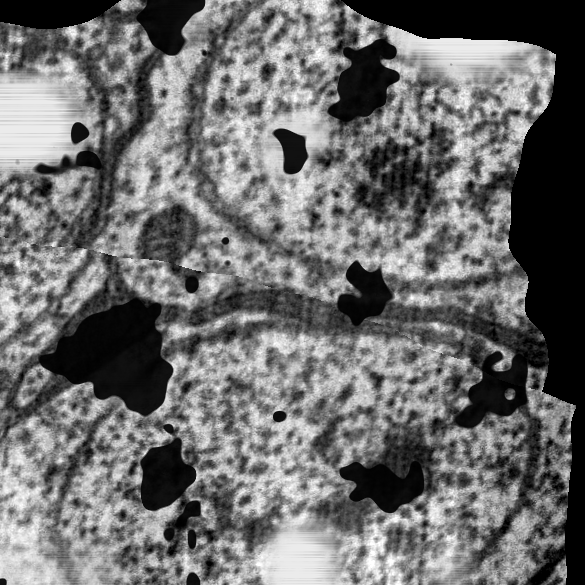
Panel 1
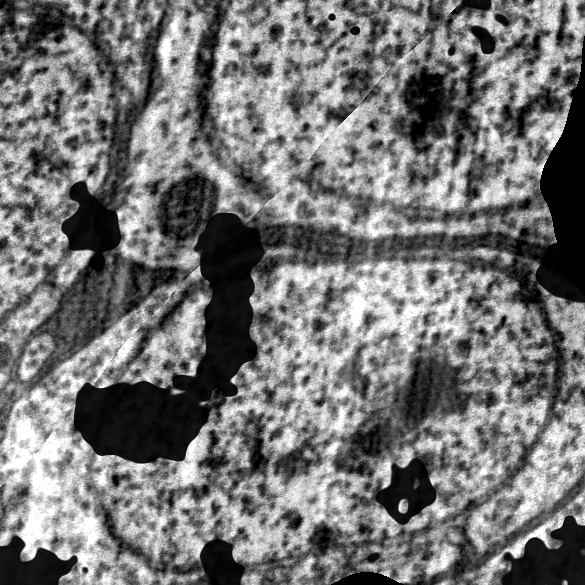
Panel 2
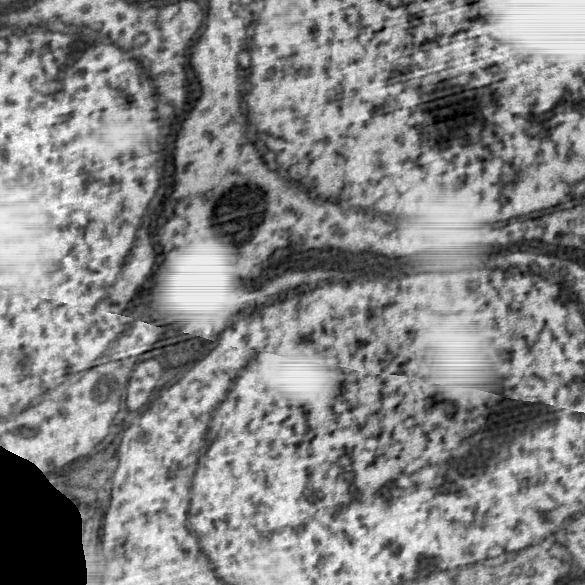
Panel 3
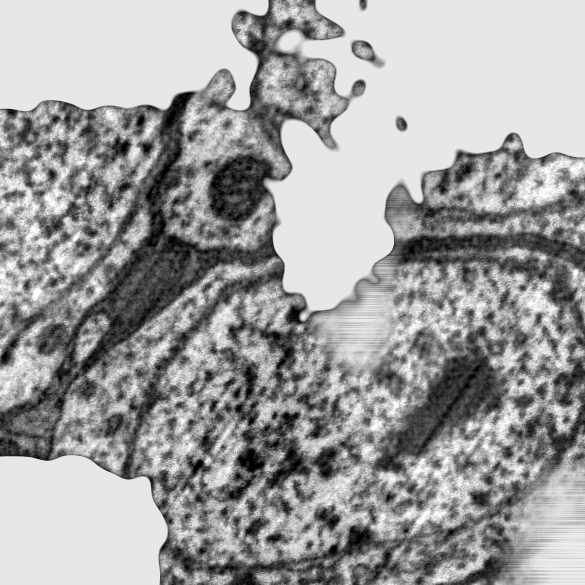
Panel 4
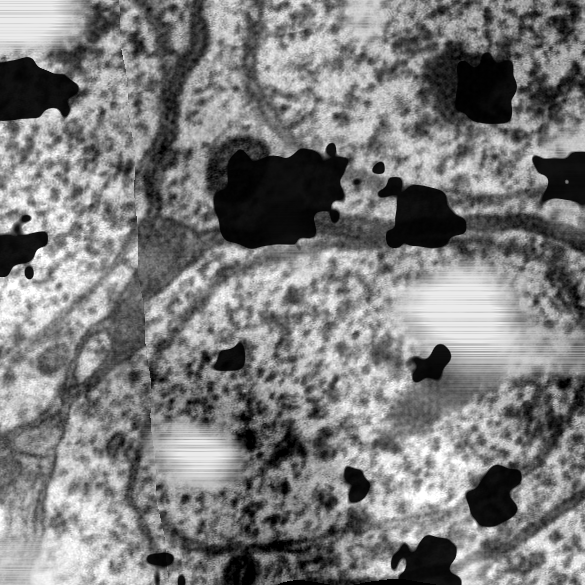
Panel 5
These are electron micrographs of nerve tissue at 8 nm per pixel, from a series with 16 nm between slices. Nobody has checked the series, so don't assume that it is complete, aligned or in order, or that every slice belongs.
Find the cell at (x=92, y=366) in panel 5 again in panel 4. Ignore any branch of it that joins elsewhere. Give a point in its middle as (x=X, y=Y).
(x=92, y=332)

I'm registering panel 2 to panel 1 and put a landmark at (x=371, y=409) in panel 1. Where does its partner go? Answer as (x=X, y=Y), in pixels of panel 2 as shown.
(x=394, y=334)

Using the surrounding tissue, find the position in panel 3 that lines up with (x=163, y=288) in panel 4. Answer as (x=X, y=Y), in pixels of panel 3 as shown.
(x=169, y=321)

